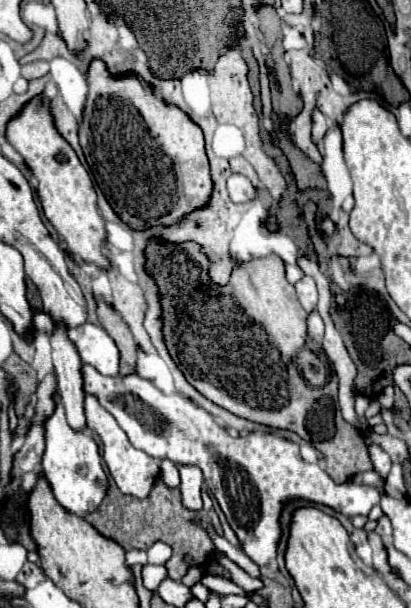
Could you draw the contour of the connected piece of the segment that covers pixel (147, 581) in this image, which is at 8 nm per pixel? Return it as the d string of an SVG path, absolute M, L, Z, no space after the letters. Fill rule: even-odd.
M144 565L142 577L144 577L144 585L154 591L168 577L168 573L163 565Z

